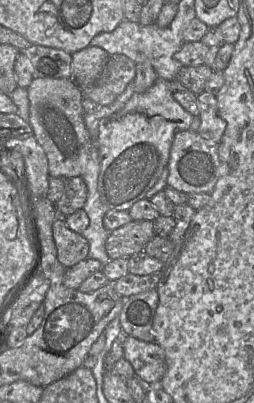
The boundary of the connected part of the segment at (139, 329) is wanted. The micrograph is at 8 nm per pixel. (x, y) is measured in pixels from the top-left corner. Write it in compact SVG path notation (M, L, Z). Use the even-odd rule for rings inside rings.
M157 288L124 299L118 316L122 336L154 342L153 321L159 303Z

